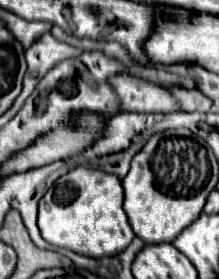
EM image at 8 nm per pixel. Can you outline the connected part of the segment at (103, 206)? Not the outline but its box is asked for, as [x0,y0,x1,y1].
[38,168,134,258]

